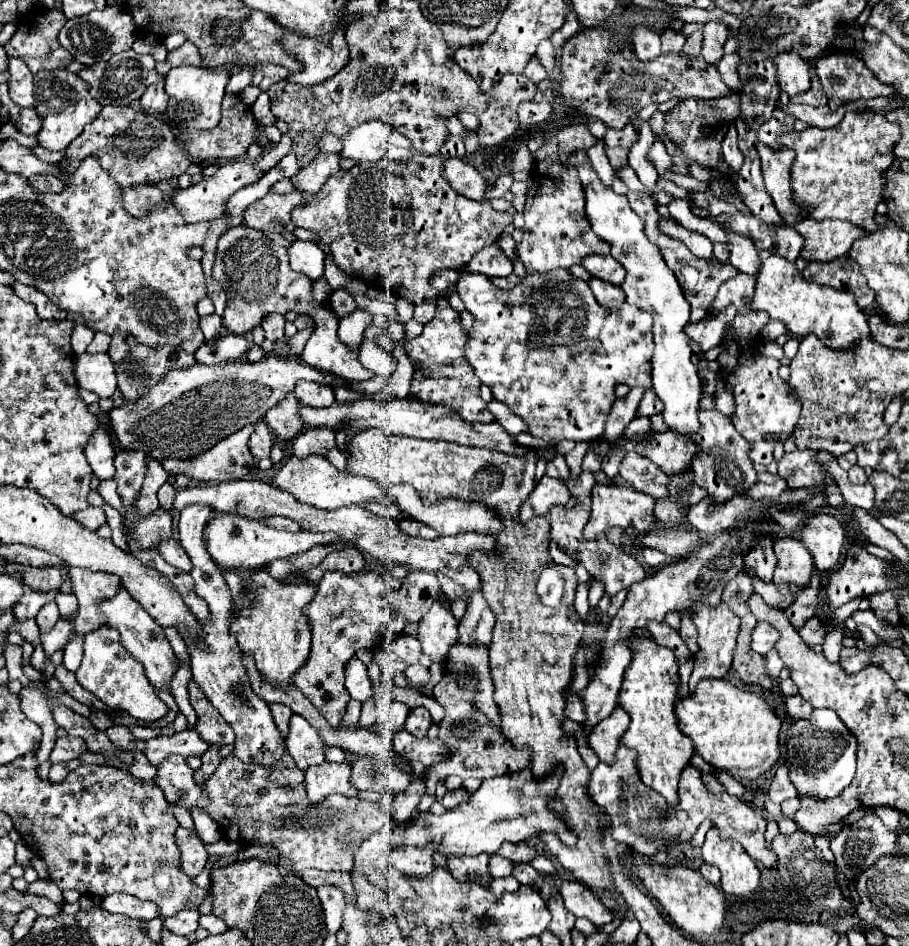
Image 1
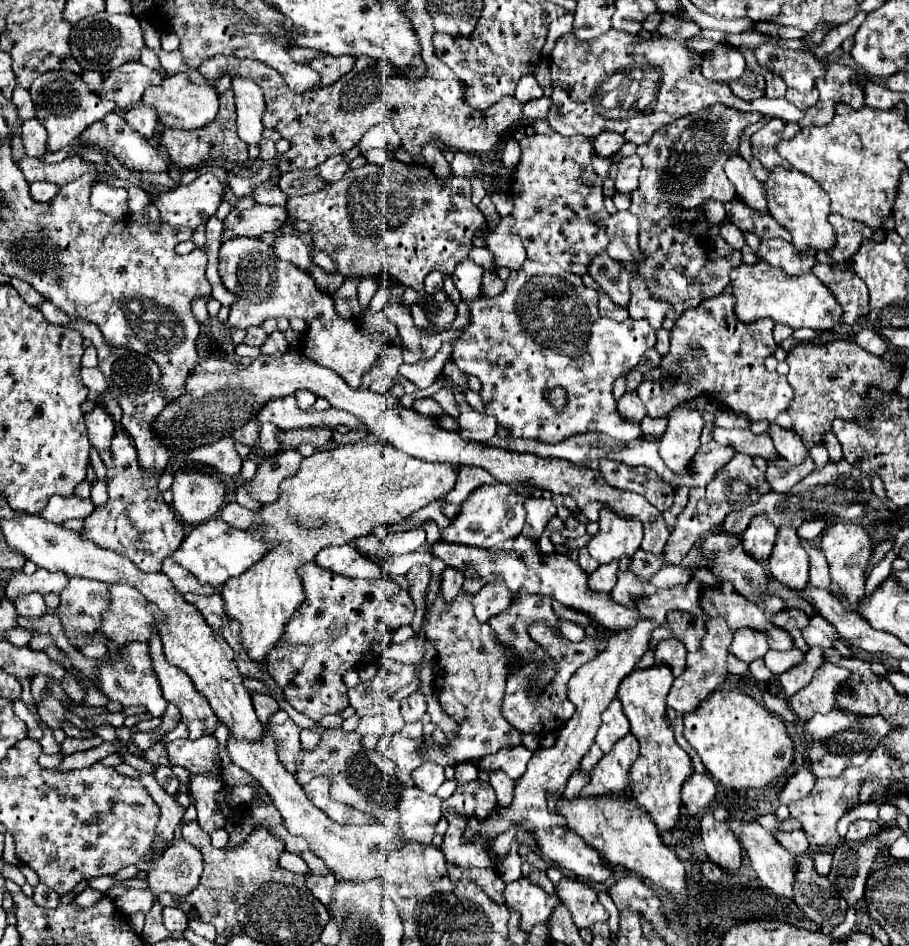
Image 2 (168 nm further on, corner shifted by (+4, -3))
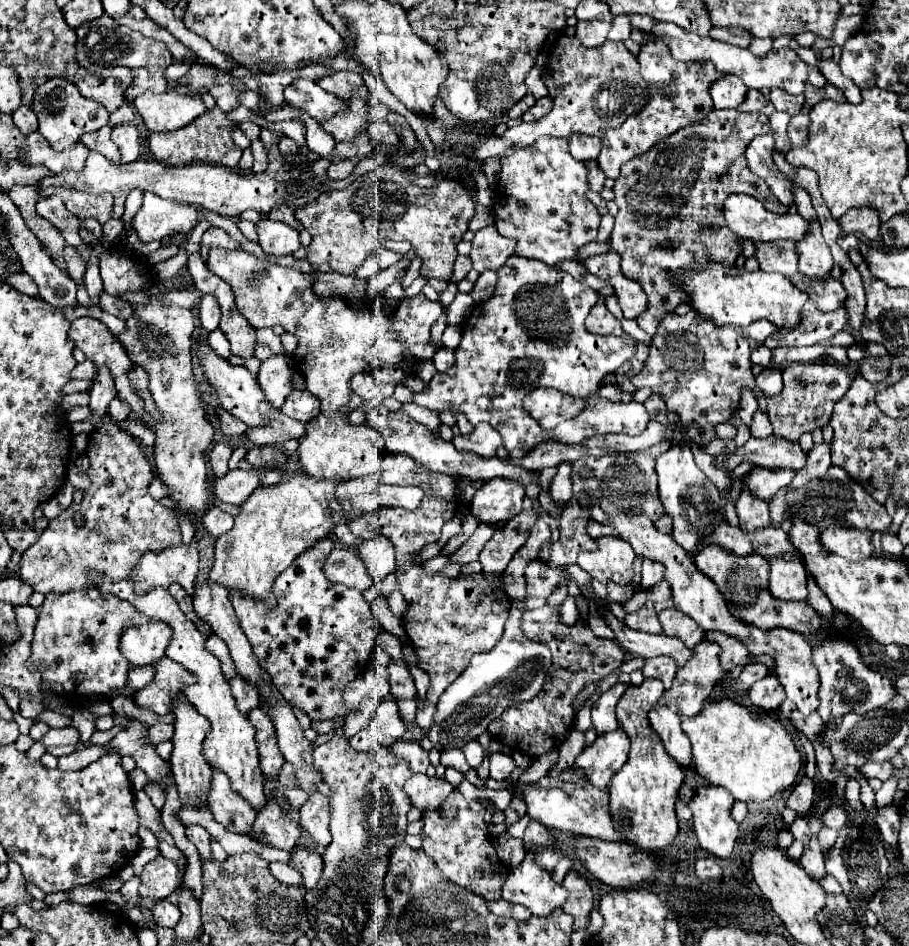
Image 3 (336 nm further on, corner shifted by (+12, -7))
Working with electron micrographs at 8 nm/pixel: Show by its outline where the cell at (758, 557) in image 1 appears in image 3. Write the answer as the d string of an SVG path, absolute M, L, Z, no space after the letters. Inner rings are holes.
M742 483L742 491L738 495L736 511L738 511L738 517L740 517L740 527L744 531L754 531L754 529L770 525L768 501L754 497L752 491L746 487L746 483Z

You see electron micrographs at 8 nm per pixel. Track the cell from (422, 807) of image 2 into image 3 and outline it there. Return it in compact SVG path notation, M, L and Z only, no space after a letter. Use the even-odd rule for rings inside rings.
M424 773L412 775L410 781L406 781L406 793L410 793L410 801L414 801L414 807L420 811L438 809L452 789L444 777L428 777Z

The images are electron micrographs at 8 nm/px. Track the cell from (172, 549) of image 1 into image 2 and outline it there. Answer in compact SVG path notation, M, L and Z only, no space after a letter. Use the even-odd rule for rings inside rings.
M166 557L162 571L170 577L170 581L174 583L174 587L180 593L200 593L200 595L212 595L214 593L212 585L208 587L206 583L200 583L194 575L190 575L186 569L182 569L172 557Z

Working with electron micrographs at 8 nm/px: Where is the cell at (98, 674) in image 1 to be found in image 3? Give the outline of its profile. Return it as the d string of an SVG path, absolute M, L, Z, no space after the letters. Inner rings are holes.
M162 657L156 665L156 675L152 683L148 683L144 689L134 693L134 701L140 707L146 707L158 715L166 715L174 709L174 701L186 701L186 695L182 693L182 685L192 685L194 677L182 669L182 665L170 661L168 657Z

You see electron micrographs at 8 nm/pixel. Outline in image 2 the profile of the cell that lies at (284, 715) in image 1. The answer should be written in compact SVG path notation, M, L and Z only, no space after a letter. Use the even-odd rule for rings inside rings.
M254 693L252 695L252 703L254 703L258 719L264 721L264 723L268 723L268 719L280 709L278 703L270 695L262 695L262 693Z

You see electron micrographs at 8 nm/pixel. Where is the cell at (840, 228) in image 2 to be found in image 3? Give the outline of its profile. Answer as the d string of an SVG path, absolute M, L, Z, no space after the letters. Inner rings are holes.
M854 207L842 219L840 225L846 235L864 233L864 239L876 239L880 235L880 217L874 207Z

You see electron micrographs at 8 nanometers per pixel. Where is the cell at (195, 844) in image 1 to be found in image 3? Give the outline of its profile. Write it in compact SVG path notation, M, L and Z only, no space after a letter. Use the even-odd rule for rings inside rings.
M158 855L150 861L140 875L140 897L142 899L164 899L168 897L180 881L180 871L174 861Z

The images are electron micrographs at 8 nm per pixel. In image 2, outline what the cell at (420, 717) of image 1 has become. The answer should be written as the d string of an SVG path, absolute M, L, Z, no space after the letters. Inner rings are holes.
M414 691L400 705L402 705L402 717L404 717L406 723L416 723L426 713L426 697L422 693L418 693L418 691Z

